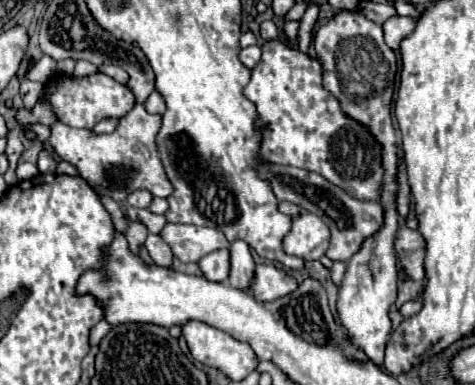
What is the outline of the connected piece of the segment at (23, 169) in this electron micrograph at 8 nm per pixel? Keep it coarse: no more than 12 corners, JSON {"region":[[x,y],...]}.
{"region":[[19,162],[17,178],[29,180],[39,174],[39,168],[31,162]]}

